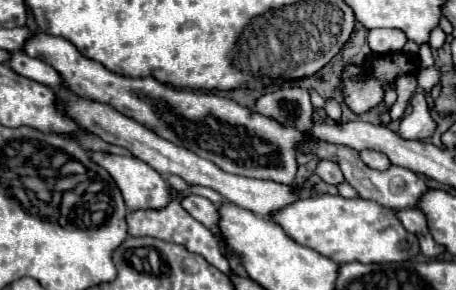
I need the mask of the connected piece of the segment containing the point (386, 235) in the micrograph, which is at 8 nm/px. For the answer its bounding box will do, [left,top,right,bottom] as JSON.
[270,195,420,265]

